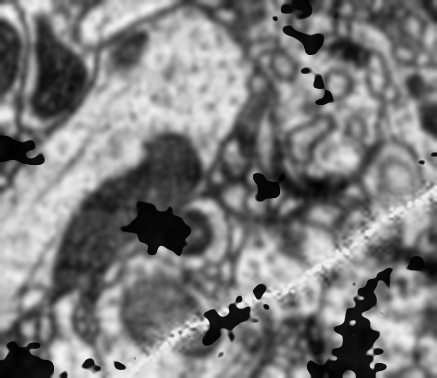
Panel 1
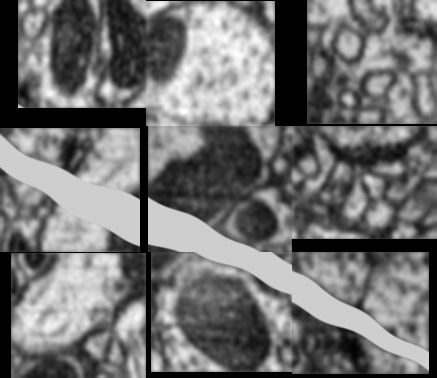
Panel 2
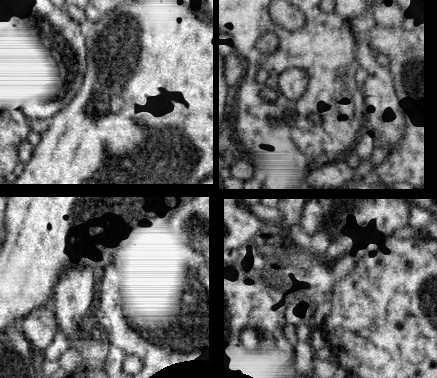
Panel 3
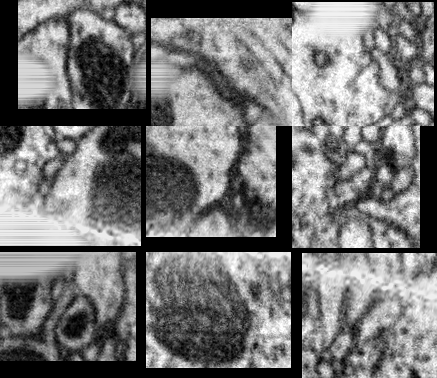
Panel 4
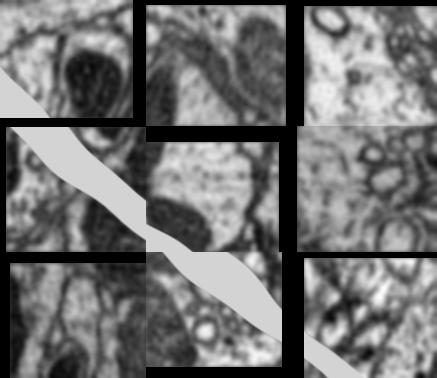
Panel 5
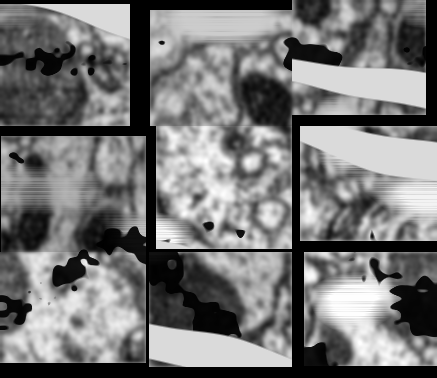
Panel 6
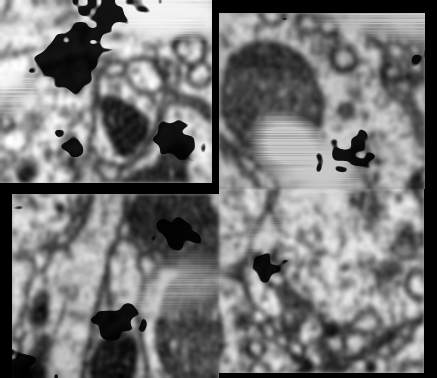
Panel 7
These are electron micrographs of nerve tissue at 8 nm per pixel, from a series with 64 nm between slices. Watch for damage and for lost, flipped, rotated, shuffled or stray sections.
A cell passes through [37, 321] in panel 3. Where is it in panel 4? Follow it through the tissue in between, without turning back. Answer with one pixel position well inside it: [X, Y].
[76, 329]

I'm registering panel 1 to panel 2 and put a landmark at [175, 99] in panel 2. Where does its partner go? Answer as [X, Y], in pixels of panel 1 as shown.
[137, 112]

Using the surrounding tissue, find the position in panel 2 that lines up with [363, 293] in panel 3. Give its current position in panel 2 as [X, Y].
[397, 289]

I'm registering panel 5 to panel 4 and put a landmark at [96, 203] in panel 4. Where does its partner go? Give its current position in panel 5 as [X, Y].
[92, 242]

